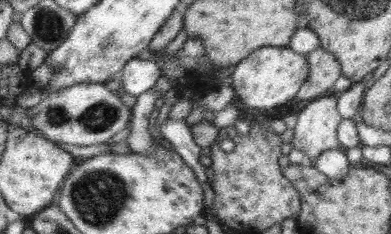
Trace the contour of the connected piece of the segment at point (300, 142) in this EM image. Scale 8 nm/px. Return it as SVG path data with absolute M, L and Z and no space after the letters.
M331 92L302 104L298 110L295 132L290 142L292 149L304 152L313 163L318 155L340 147L337 127L343 120L337 111L339 94Z

